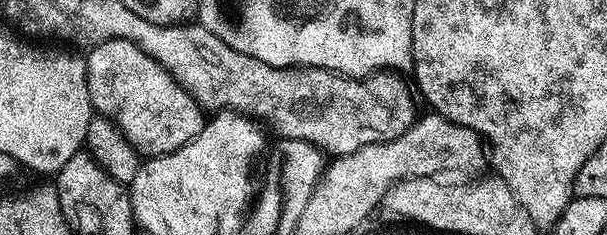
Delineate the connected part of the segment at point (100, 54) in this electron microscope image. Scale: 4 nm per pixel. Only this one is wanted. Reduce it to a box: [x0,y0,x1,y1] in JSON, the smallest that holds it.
[87,39,205,158]

